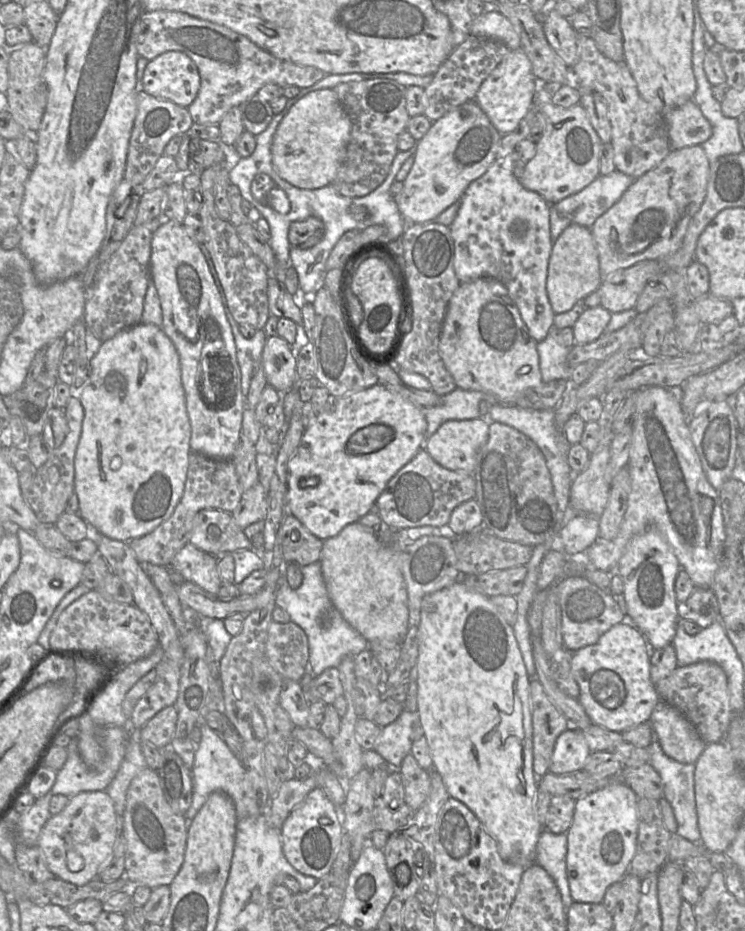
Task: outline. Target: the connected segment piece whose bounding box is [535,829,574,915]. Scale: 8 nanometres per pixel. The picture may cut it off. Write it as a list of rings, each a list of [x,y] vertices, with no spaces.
[[[543,829],[542,833],[540,834],[540,837],[536,846],[536,853],[535,853],[535,863],[543,867],[548,872],[548,874],[554,879],[558,887],[561,893],[562,902],[566,911],[566,915],[567,915],[567,910],[574,902],[574,900],[571,897],[568,876],[567,876],[567,866],[566,866],[567,846],[568,846],[568,840],[567,840],[566,833],[554,834],[547,829]]]

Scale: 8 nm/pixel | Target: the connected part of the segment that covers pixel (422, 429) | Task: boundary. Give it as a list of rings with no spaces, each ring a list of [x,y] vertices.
[[[379,383],[341,397],[331,397],[317,414],[313,425],[305,429],[295,454],[288,462],[287,513],[322,541],[336,536],[345,526],[358,522],[375,508],[388,481],[424,447],[426,429],[422,407]]]

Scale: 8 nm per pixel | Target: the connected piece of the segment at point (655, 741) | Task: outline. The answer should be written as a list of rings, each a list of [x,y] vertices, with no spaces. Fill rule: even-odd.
[[[652,729],[652,743],[647,748],[650,754],[650,764],[660,775],[664,792],[663,797],[670,803],[678,824],[677,835],[693,842],[701,843],[701,834],[698,825],[698,814],[695,798],[695,764],[683,764],[669,758],[662,750],[658,735]]]

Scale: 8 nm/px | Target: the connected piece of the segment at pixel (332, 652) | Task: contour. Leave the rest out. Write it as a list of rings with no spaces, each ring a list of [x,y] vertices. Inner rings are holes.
[[[319,562],[301,567],[302,582],[296,589],[288,585],[286,573],[287,567],[283,565],[275,594],[275,606],[285,611],[290,621],[305,632],[308,638],[309,668],[313,678],[328,668],[337,668],[345,657],[355,657],[361,651],[368,649],[369,642],[351,627],[333,606]]]

